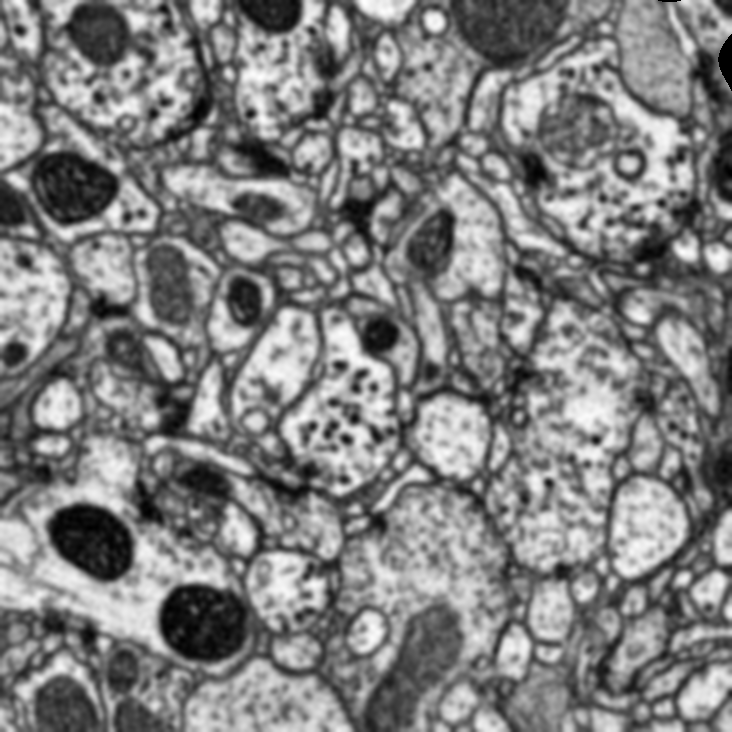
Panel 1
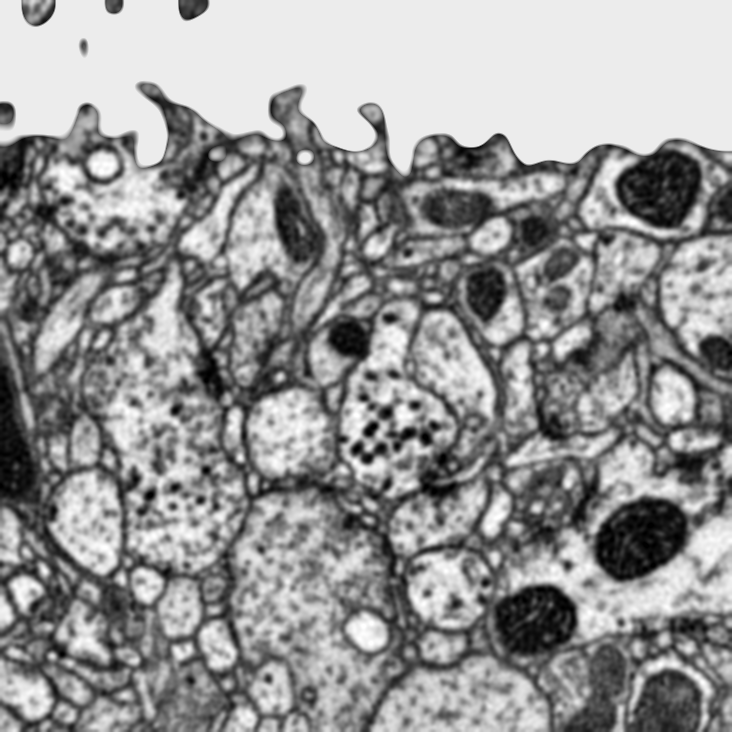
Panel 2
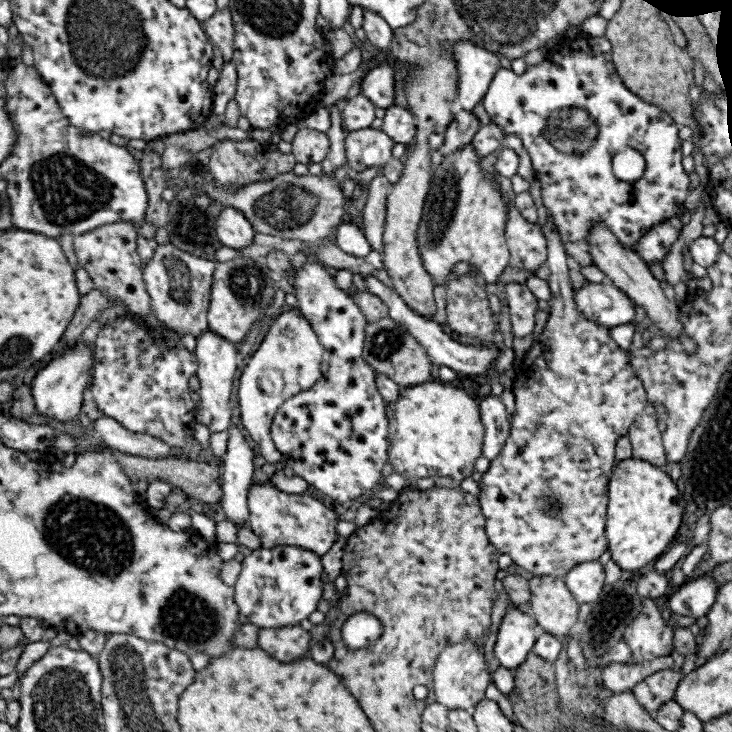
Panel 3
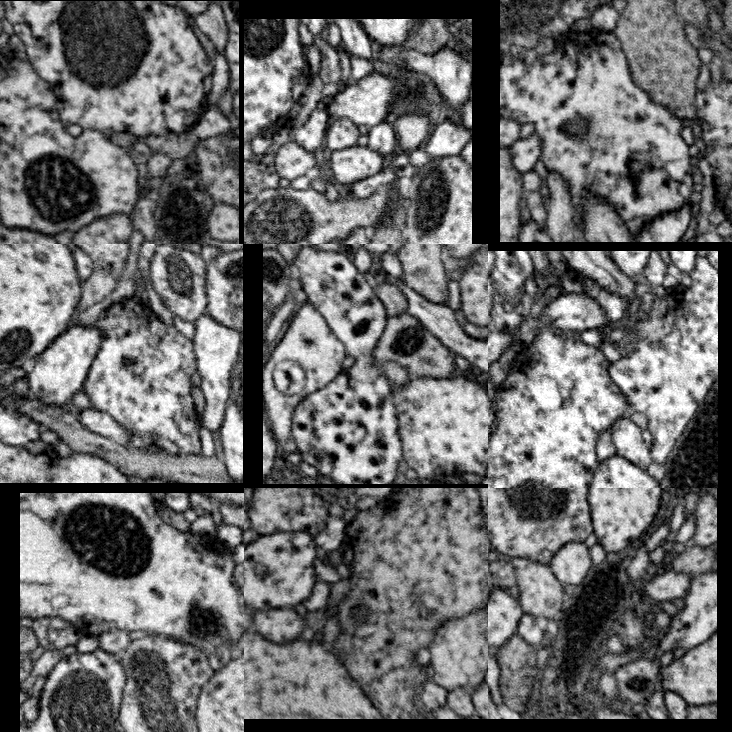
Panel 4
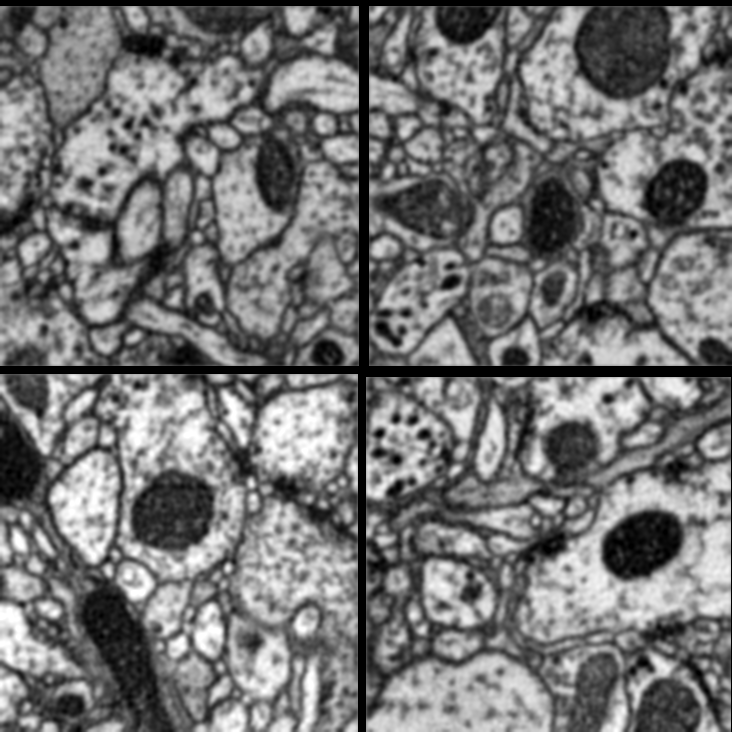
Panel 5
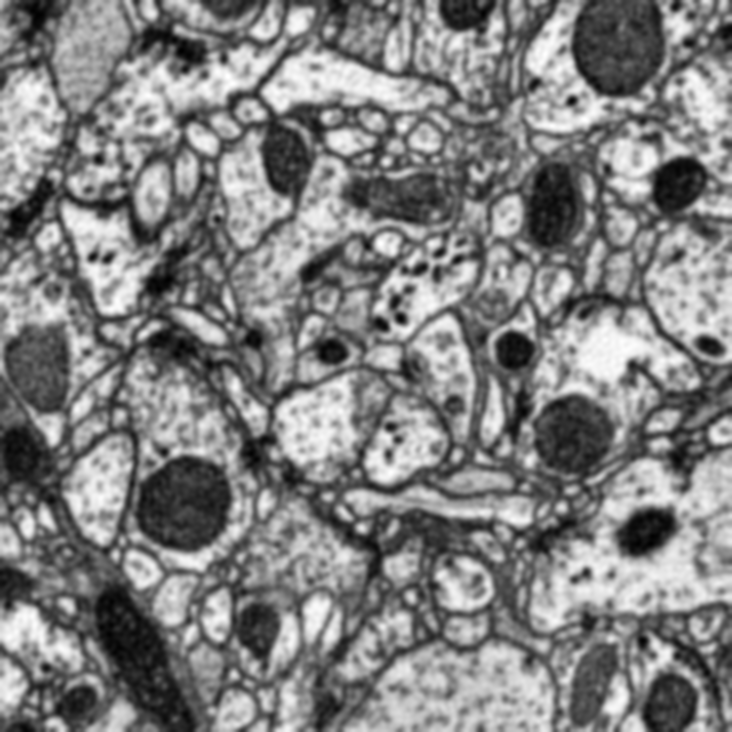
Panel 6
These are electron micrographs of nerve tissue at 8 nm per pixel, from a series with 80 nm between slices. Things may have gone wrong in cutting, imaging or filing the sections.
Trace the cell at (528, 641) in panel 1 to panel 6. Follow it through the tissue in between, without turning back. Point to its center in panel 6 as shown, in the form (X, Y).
(216, 611)

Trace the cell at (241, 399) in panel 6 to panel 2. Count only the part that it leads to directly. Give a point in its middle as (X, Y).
(233, 435)

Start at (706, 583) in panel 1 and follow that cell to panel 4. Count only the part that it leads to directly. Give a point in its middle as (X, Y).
(668, 586)

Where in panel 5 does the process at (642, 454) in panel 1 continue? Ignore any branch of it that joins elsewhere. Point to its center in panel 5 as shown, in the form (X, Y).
(82, 437)

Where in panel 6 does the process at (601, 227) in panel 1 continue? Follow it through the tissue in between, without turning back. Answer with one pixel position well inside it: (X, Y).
(144, 115)

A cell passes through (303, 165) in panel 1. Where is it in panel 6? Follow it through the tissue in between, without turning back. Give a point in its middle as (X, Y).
(426, 139)

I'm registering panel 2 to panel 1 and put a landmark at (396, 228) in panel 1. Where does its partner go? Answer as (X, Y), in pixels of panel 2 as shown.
(335, 228)

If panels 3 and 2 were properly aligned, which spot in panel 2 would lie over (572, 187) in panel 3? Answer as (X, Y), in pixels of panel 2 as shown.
(159, 187)

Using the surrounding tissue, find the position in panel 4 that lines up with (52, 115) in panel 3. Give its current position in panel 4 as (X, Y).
(46, 116)

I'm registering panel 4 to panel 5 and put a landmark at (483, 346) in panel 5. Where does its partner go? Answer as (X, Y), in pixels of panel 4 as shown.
(269, 335)

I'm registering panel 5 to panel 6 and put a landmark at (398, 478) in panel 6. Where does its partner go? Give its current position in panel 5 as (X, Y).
(396, 488)

